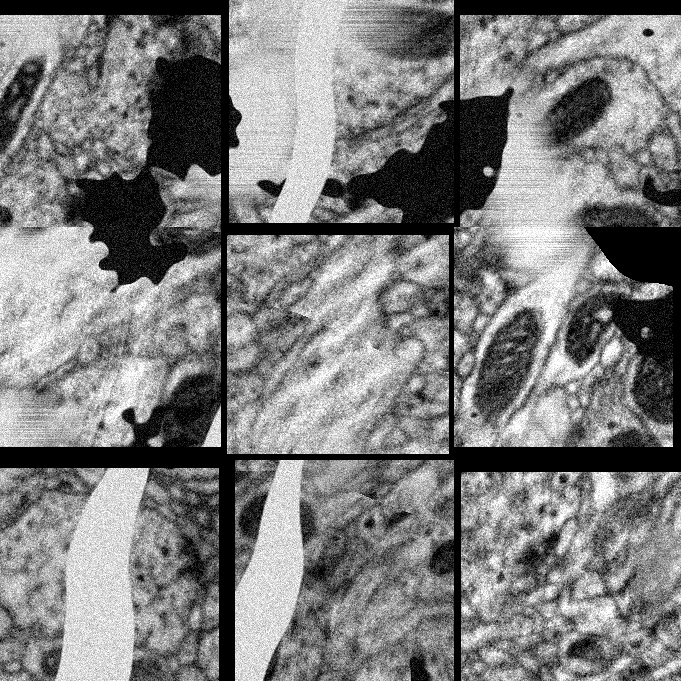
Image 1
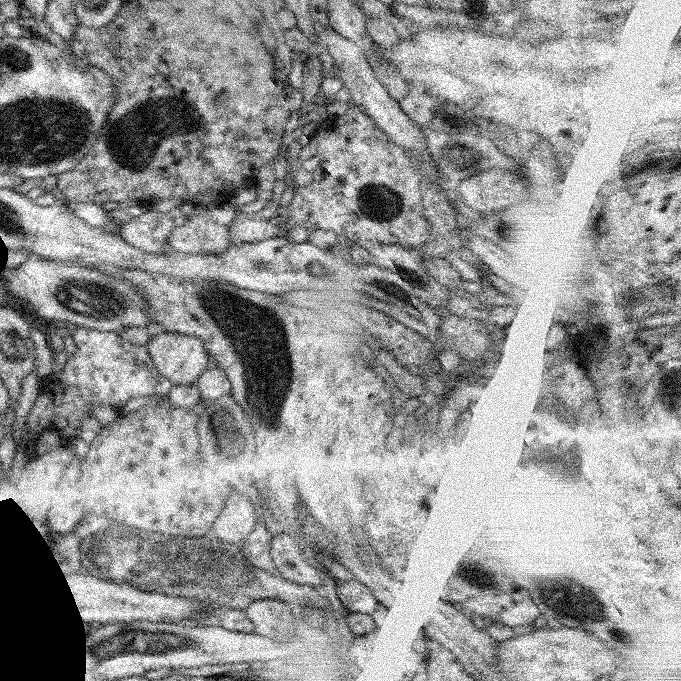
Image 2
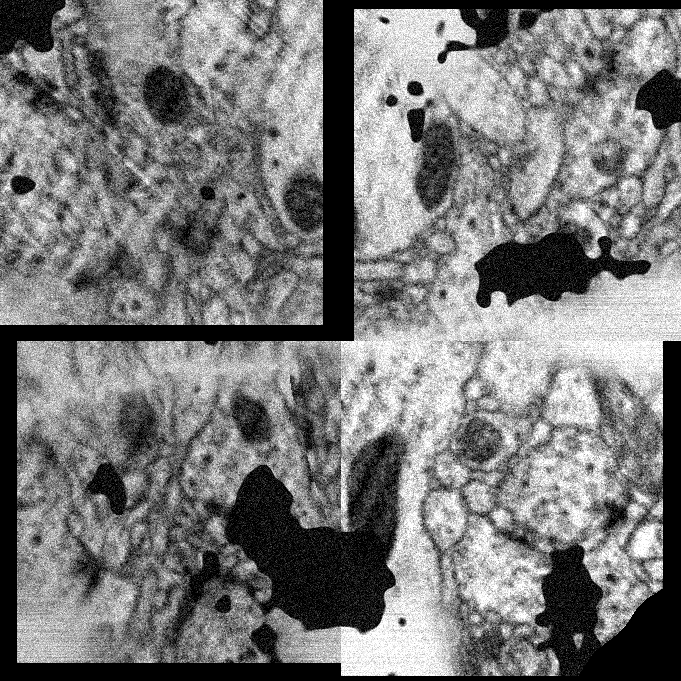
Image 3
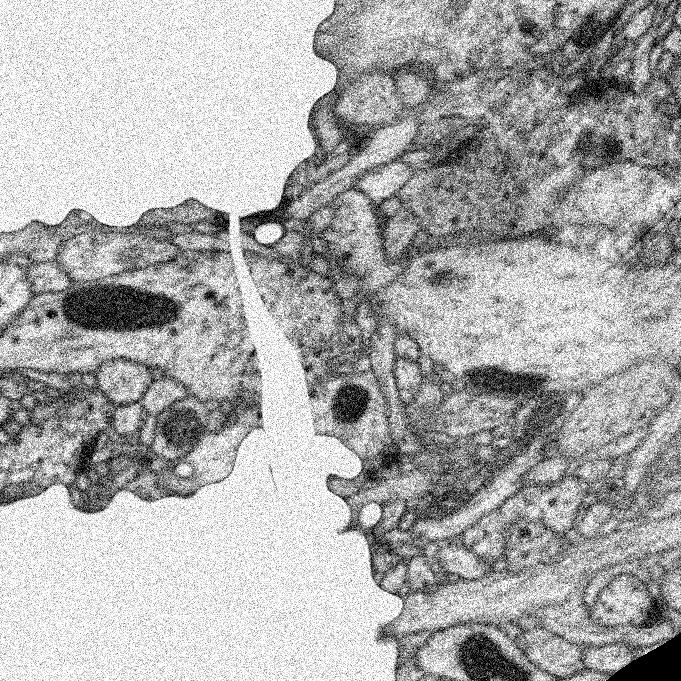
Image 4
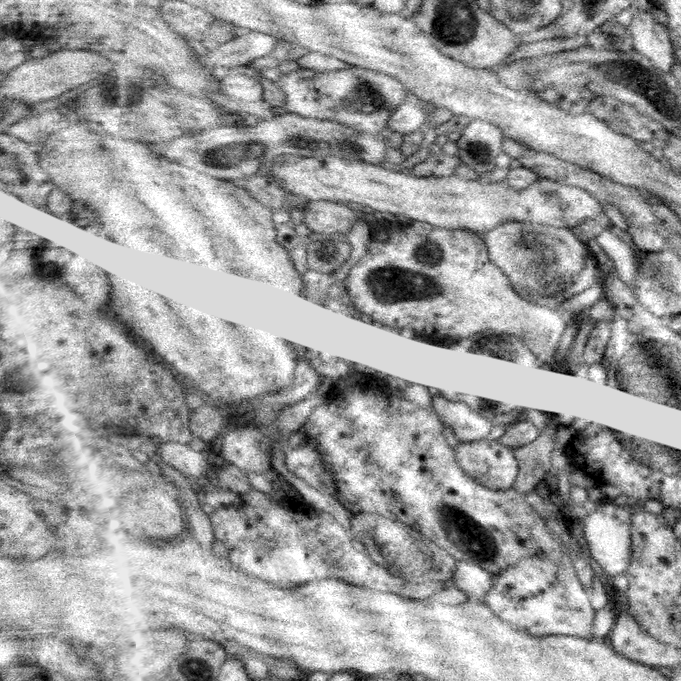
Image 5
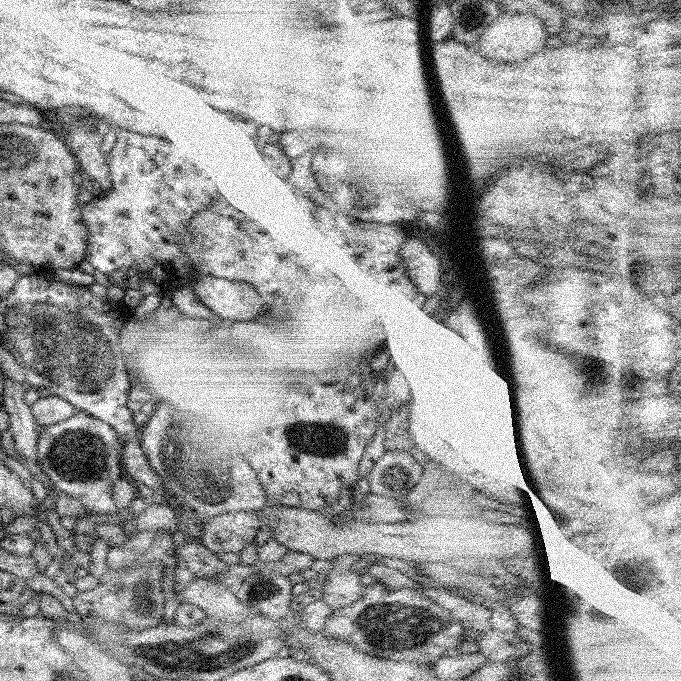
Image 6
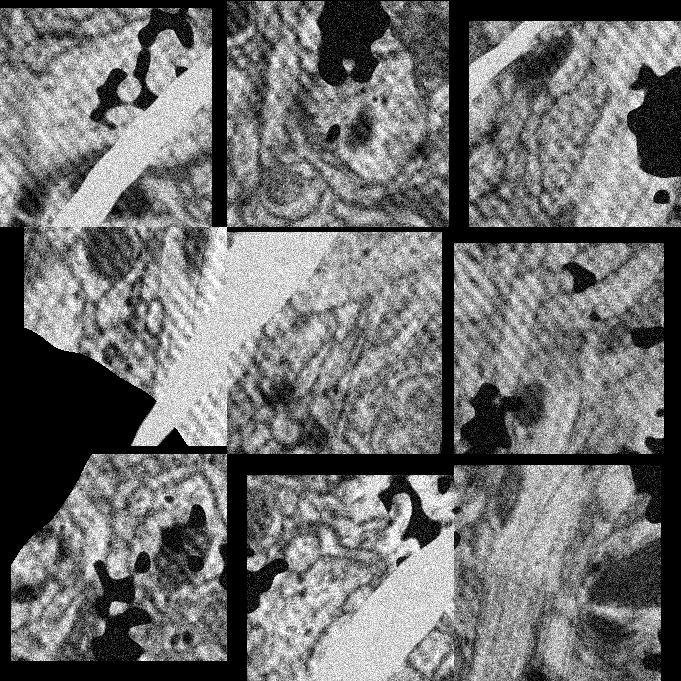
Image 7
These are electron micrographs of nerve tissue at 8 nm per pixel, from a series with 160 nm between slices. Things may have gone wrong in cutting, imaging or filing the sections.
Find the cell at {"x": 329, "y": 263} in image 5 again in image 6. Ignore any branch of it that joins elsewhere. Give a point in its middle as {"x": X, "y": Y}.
{"x": 396, "y": 473}

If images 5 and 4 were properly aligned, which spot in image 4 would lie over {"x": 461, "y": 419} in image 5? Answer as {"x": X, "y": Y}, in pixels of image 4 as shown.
{"x": 175, "y": 398}

